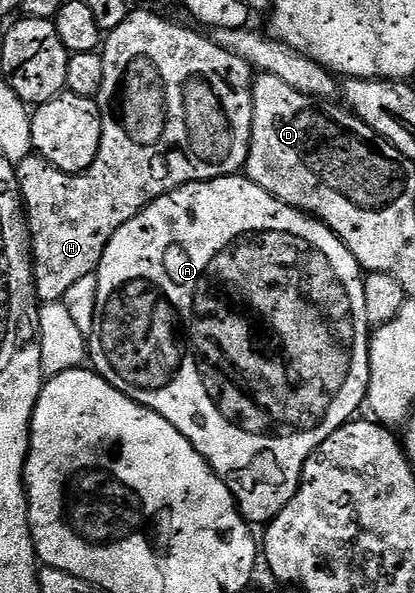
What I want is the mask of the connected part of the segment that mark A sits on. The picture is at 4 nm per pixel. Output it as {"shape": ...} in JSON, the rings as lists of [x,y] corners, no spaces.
{"shape":[[[229,176],[227,178],[212,178],[209,182],[191,182],[185,186],[180,186],[177,190],[171,190],[169,194],[163,194],[158,200],[148,203],[138,216],[134,216],[129,222],[122,224],[122,228],[118,228],[118,232],[114,232],[114,236],[106,244],[100,265],[94,271],[94,277],[98,280],[98,304],[94,312],[94,332],[87,335],[86,338],[91,369],[95,370],[97,374],[101,374],[115,390],[122,392],[127,398],[137,402],[139,406],[145,406],[147,410],[161,414],[167,422],[174,424],[174,428],[178,428],[178,432],[182,432],[182,436],[186,436],[186,440],[190,440],[192,447],[206,459],[212,473],[219,474],[221,478],[231,483],[232,495],[236,497],[236,504],[240,507],[240,514],[245,522],[249,524],[271,522],[273,518],[278,516],[278,512],[282,512],[282,508],[286,508],[286,504],[290,504],[290,500],[296,495],[296,490],[300,487],[300,479],[304,476],[304,465],[308,457],[334,431],[357,417],[356,409],[365,405],[368,396],[368,385],[372,375],[372,369],[368,363],[370,325],[367,320],[366,299],[363,291],[365,275],[362,273],[362,267],[358,264],[356,257],[348,251],[344,241],[323,222],[294,209],[293,206],[279,202],[274,195],[266,192],[258,184],[254,184],[247,176]]]}

